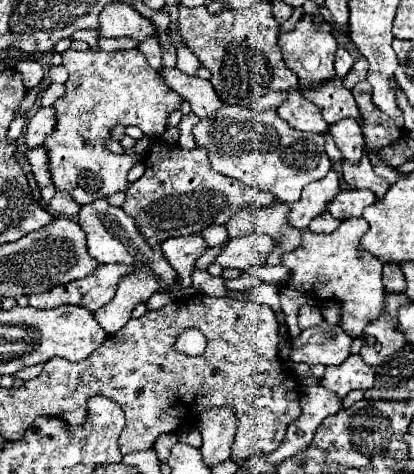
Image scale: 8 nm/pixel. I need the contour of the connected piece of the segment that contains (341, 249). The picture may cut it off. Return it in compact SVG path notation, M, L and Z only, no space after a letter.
M348 218L342 220L340 226L330 234L316 236L306 230L298 250L282 256L282 264L292 270L292 276L288 284L280 290L280 294L286 294L288 288L292 288L306 296L316 296L320 300L338 300L342 304L340 324L354 338L358 338L364 328L372 320L376 320L380 312L384 312L386 304L386 292L382 286L382 262L358 250L360 238L366 232L368 222L364 218Z

